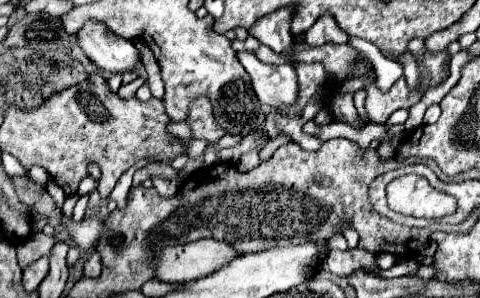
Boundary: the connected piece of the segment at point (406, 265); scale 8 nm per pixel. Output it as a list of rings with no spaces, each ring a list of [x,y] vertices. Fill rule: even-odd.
[[[402,260],[402,262],[394,264],[394,266],[392,266],[392,268],[388,268],[388,270],[372,268],[372,274],[382,276],[382,278],[396,278],[396,276],[406,276],[406,274],[412,274],[416,268],[418,268],[418,262],[416,262],[416,260]]]

